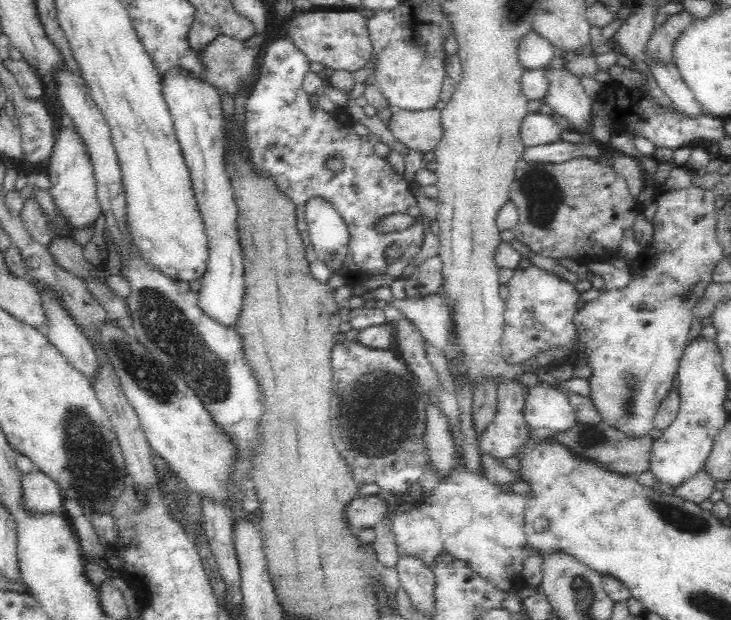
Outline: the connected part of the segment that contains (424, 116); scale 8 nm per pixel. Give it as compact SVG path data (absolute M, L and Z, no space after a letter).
M435 106L424 110L392 108L388 128L409 149L422 153L433 150L442 134L441 111Z

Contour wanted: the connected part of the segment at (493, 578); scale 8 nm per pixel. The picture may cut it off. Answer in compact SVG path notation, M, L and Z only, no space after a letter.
M462 468L456 470L448 482L436 485L432 496L422 503L416 503L410 511L398 512L394 533L399 551L420 555L426 563L444 548L452 551L458 558L468 561L469 567L475 570L484 580L489 582L496 590L502 592L520 591L523 586L522 570L524 564L535 552L526 544L524 536L523 496L508 489L508 484L492 484L486 477L478 478L468 474Z

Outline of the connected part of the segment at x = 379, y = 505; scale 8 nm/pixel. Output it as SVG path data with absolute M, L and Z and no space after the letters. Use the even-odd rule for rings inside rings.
M379 494L358 495L348 504L346 513L351 526L356 530L373 528L374 524L386 517L387 502Z

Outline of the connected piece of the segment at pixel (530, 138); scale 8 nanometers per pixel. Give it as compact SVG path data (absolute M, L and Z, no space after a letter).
M540 111L527 112L519 126L519 137L523 147L534 148L561 139L563 129L551 115Z

